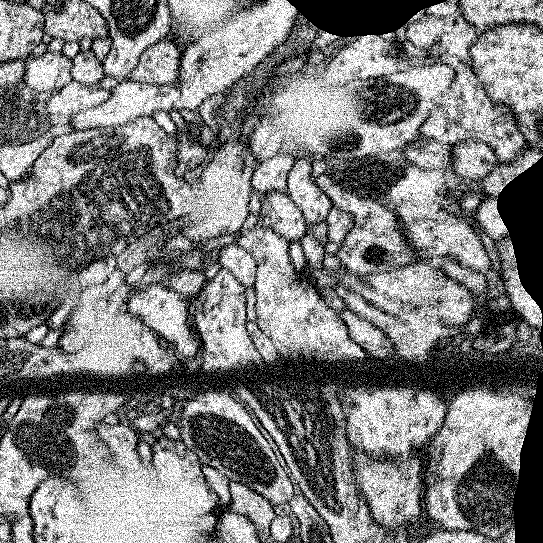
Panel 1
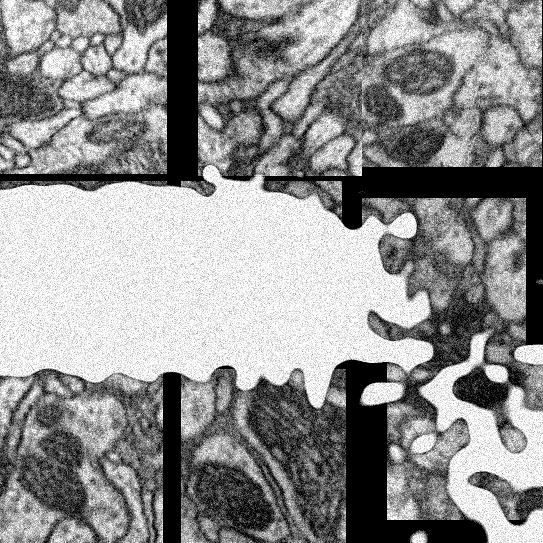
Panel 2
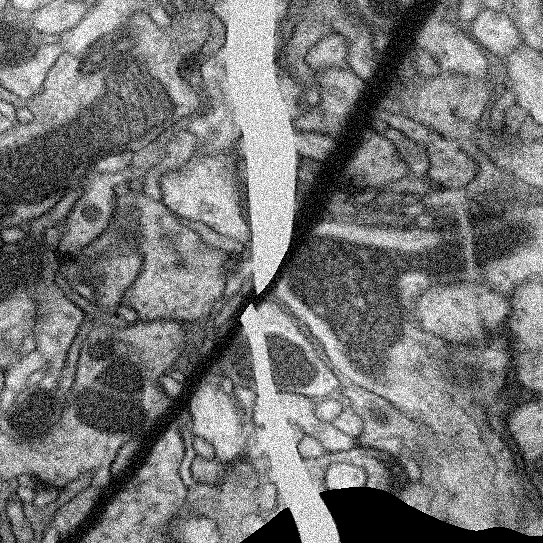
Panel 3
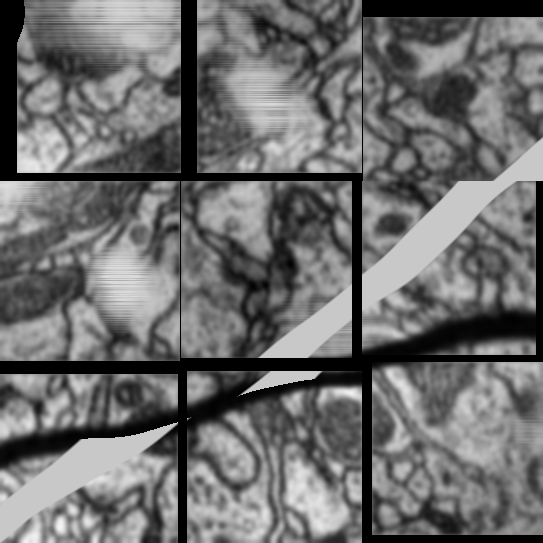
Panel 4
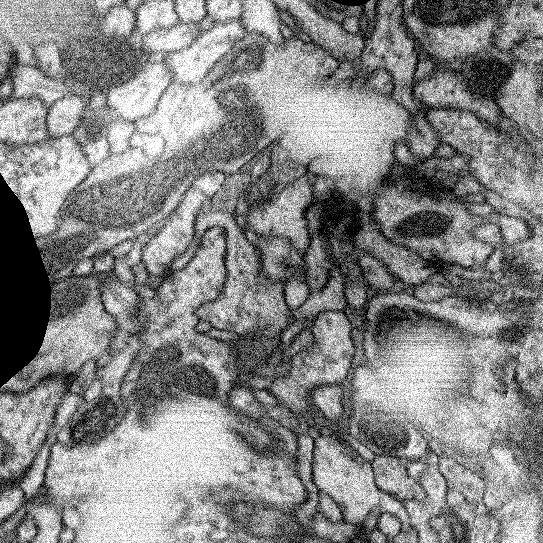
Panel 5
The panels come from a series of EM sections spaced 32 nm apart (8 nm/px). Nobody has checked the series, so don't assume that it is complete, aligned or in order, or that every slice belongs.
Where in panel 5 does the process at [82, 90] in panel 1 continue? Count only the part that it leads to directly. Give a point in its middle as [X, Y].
[165, 41]

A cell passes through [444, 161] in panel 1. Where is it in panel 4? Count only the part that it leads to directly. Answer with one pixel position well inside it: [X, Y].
[499, 65]

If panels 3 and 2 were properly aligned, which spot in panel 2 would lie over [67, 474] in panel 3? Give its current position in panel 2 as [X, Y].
[5, 541]

